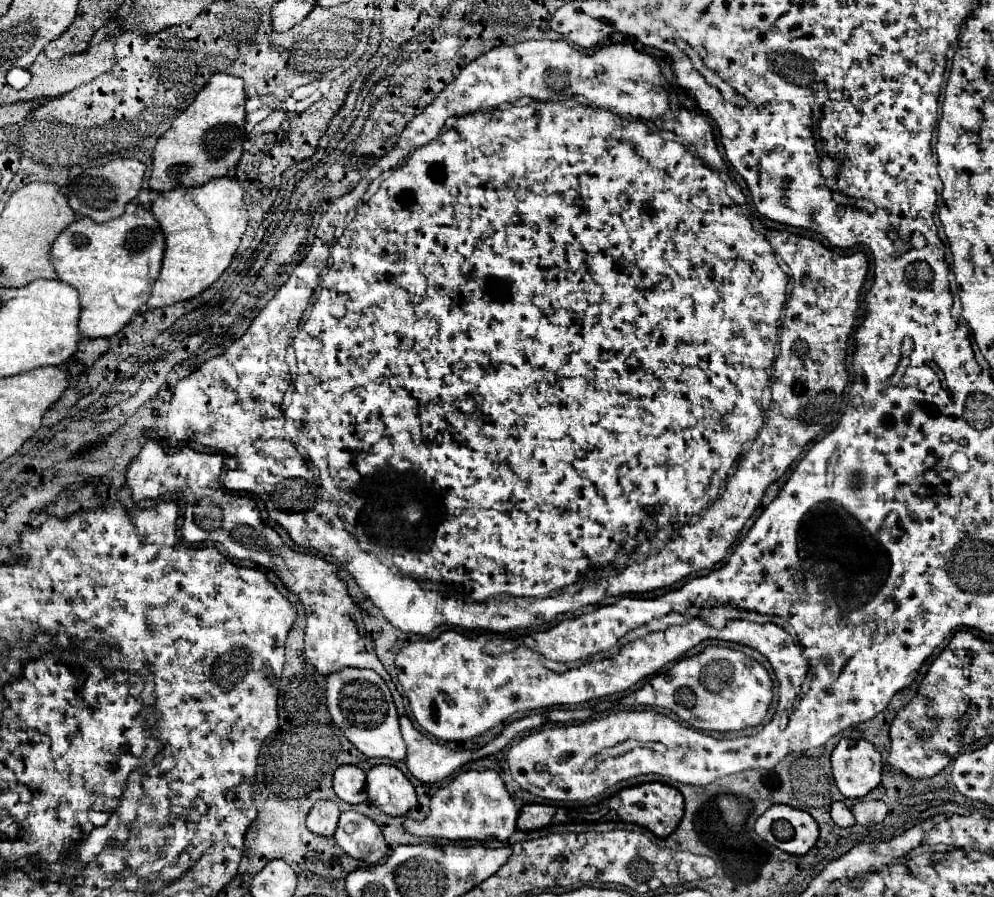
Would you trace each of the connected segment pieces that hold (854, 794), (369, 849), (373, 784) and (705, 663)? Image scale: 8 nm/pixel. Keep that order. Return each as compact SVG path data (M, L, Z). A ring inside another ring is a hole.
M840 739L830 761L834 781L848 799L860 799L880 783L882 757L868 741L858 741L856 747L848 749L848 739Z
M344 811L340 815L334 839L346 855L370 865L376 865L388 849L380 827L370 817L356 811Z
M376 765L366 773L370 801L386 815L406 815L416 805L416 791L406 775L394 765Z
M706 647L700 655L680 659L632 693L632 705L670 709L696 729L720 733L760 725L770 701L772 679L768 671L758 661L750 661L742 651L728 647Z

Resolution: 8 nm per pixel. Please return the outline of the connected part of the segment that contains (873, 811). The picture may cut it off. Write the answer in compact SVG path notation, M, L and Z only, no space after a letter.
M858 801L856 805L850 807L856 823L860 825L872 825L880 823L886 817L886 803L884 801Z

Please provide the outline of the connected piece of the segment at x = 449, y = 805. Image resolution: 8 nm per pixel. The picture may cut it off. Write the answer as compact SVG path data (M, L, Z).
M464 771L456 779L452 779L446 787L440 787L432 799L430 799L430 815L418 823L418 821L404 821L406 831L422 837L434 837L434 839L448 839L448 841L464 841L464 839L476 839L476 841L486 841L486 839L498 839L506 841L514 831L516 831L516 819L518 811L512 803L512 797L508 795L500 775L496 771Z

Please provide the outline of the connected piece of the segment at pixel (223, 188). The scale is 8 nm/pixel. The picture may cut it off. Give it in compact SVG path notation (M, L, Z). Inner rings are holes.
M234 177L212 179L200 187L164 191L152 203L152 213L164 231L166 251L160 277L146 303L150 309L188 301L208 289L228 269L248 223L244 189Z

